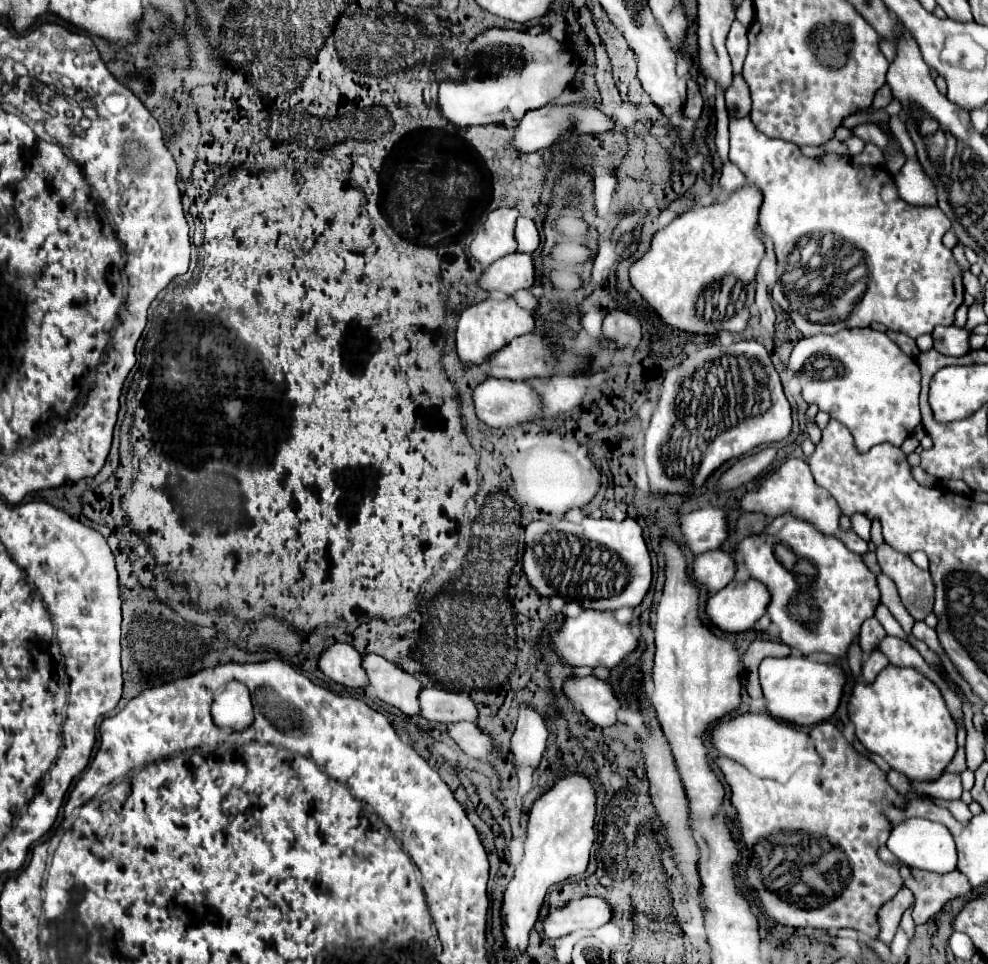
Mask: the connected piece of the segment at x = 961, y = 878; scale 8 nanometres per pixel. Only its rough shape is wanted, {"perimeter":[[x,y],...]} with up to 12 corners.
{"perimeter":[[880,847],[884,861],[900,865],[916,897],[912,919],[924,925],[944,903],[972,893],[958,869],[948,875],[904,865]]}

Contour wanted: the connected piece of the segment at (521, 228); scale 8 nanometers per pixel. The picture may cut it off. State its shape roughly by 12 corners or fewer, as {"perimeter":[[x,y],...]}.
{"perimeter":[[532,219],[516,223],[518,251],[532,253],[540,235]]}

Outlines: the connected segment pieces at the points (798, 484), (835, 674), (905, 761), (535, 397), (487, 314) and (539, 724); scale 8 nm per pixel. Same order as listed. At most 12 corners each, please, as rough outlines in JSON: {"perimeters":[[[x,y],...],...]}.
{"perimeters":[[[802,459],[786,461],[740,507],[770,517],[792,511],[850,551],[868,543],[838,527],[836,499]],[[808,657],[760,663],[766,713],[800,727],[830,719],[846,673]],[[914,667],[858,681],[850,719],[866,751],[936,781],[956,727]],[[488,377],[474,389],[478,419],[490,427],[540,419],[530,383]],[[512,297],[486,299],[460,313],[456,351],[484,363],[534,317]],[[530,703],[518,709],[512,735],[516,767],[538,767],[546,749],[544,717]]]}

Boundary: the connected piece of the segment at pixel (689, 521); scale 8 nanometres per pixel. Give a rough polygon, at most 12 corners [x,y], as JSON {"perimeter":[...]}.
{"perimeter":[[704,507],[682,517],[684,541],[700,555],[728,539],[728,513]]}

